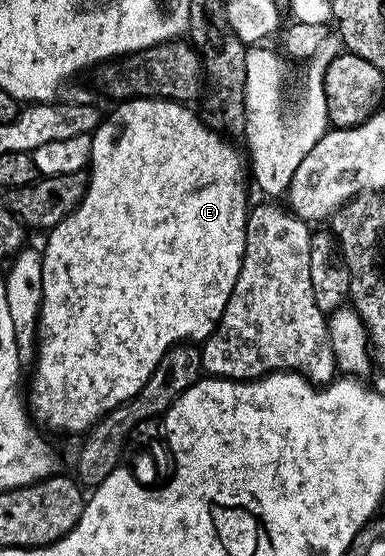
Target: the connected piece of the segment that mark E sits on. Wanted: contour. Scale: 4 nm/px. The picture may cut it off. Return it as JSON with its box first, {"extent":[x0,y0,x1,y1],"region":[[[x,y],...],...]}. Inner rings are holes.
{"extent":[26,100,250,433],"region":[[[122,100],[115,107],[109,116],[107,113],[106,119],[96,131],[91,133],[92,159],[87,173],[88,189],[82,202],[47,233],[48,241],[42,244],[42,306],[36,327],[36,358],[31,369],[32,389],[26,392],[26,404],[37,425],[45,424],[56,432],[87,433],[107,412],[140,393],[150,374],[154,374],[154,366],[158,366],[172,345],[207,340],[222,318],[224,301],[230,298],[232,284],[238,282],[246,246],[250,172],[245,157],[240,157],[239,150],[228,141],[231,139],[205,124],[199,111],[191,112],[187,103],[178,100]]]}

